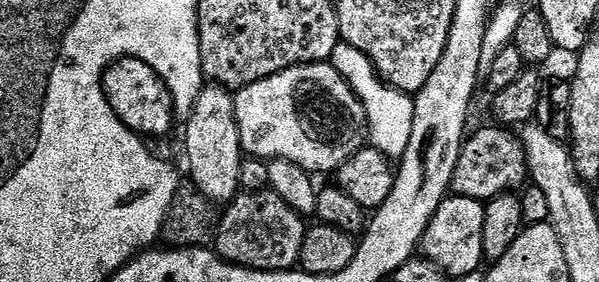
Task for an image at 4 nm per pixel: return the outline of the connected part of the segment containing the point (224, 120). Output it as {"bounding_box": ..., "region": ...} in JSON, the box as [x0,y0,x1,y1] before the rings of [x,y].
{"bounding_box":[184,85,242,205],"region":[[[208,85],[197,97],[192,116],[188,119],[188,128],[184,131],[184,151],[188,154],[188,167],[192,170],[191,182],[207,199],[211,199],[213,204],[224,205],[236,198],[241,190],[242,148],[236,124],[236,101],[228,88]]]}

